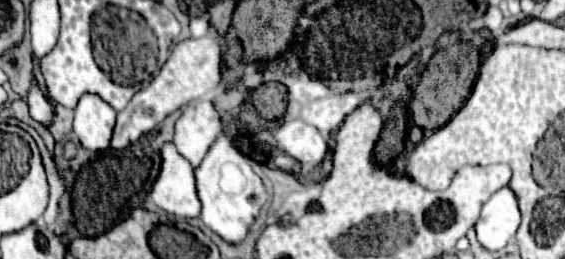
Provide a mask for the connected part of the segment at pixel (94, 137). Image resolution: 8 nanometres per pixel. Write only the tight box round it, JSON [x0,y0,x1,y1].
[73,95,115,151]

